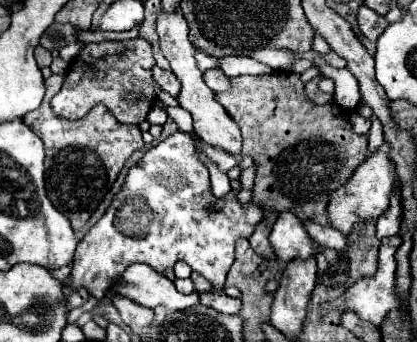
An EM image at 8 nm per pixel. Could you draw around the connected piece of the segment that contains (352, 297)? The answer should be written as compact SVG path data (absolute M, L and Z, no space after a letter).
M400 236L382 242L378 252L378 270L368 280L358 280L342 298L334 300L330 306L342 306L342 310L354 310L362 320L380 326L386 310L398 306L394 302L394 252L400 246Z

